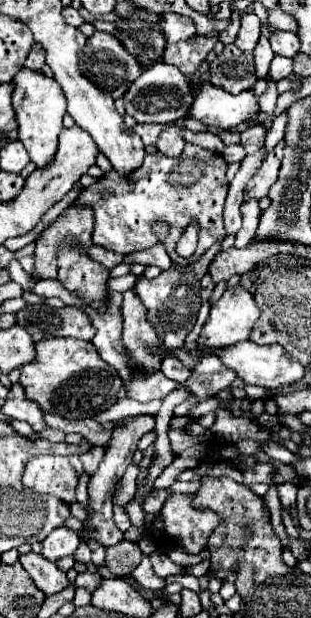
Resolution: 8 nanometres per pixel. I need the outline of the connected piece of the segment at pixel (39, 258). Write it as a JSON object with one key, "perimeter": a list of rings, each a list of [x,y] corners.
{"perimeter":[[[71,204],[57,220],[51,224],[39,238],[35,248],[35,276],[39,280],[43,278],[55,278],[57,274],[57,262],[55,262],[55,250],[59,246],[83,246],[89,248],[93,244],[93,208],[83,204]]]}

